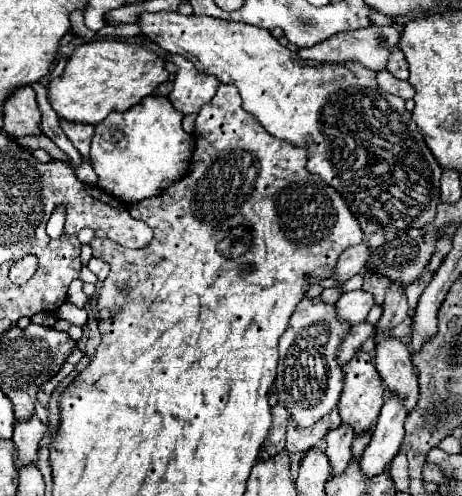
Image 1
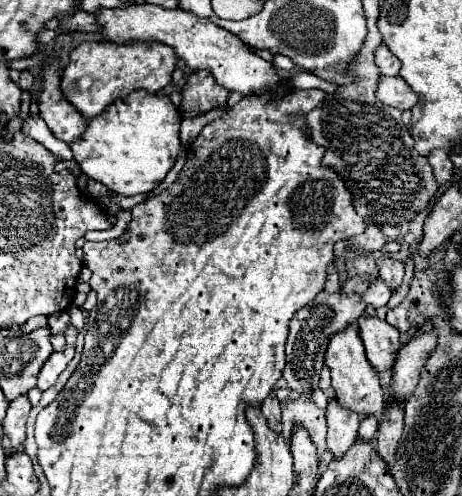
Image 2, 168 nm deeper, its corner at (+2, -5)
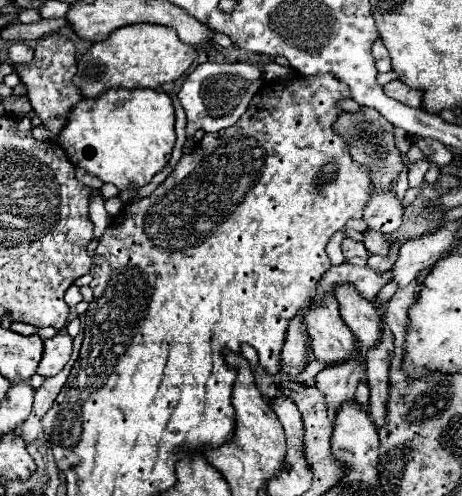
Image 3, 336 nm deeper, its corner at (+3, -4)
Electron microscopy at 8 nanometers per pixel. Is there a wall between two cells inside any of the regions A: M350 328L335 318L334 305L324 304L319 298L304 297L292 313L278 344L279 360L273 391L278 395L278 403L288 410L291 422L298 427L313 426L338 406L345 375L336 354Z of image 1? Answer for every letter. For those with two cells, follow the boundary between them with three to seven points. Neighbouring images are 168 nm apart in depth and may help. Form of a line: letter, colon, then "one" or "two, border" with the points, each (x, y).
A: one

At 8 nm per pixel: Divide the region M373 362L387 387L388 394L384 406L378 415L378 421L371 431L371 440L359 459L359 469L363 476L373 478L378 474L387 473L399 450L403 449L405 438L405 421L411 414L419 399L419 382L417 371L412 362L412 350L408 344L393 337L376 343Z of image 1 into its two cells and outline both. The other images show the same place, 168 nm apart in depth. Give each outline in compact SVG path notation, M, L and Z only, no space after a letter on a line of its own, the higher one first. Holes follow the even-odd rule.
M389 337L376 343L375 347L373 362L388 394L400 398L407 414L411 414L418 404L419 382L410 346Z
M387 394L378 421L371 431L371 440L358 460L363 476L373 478L389 471L390 464L403 449L406 418L402 400Z

